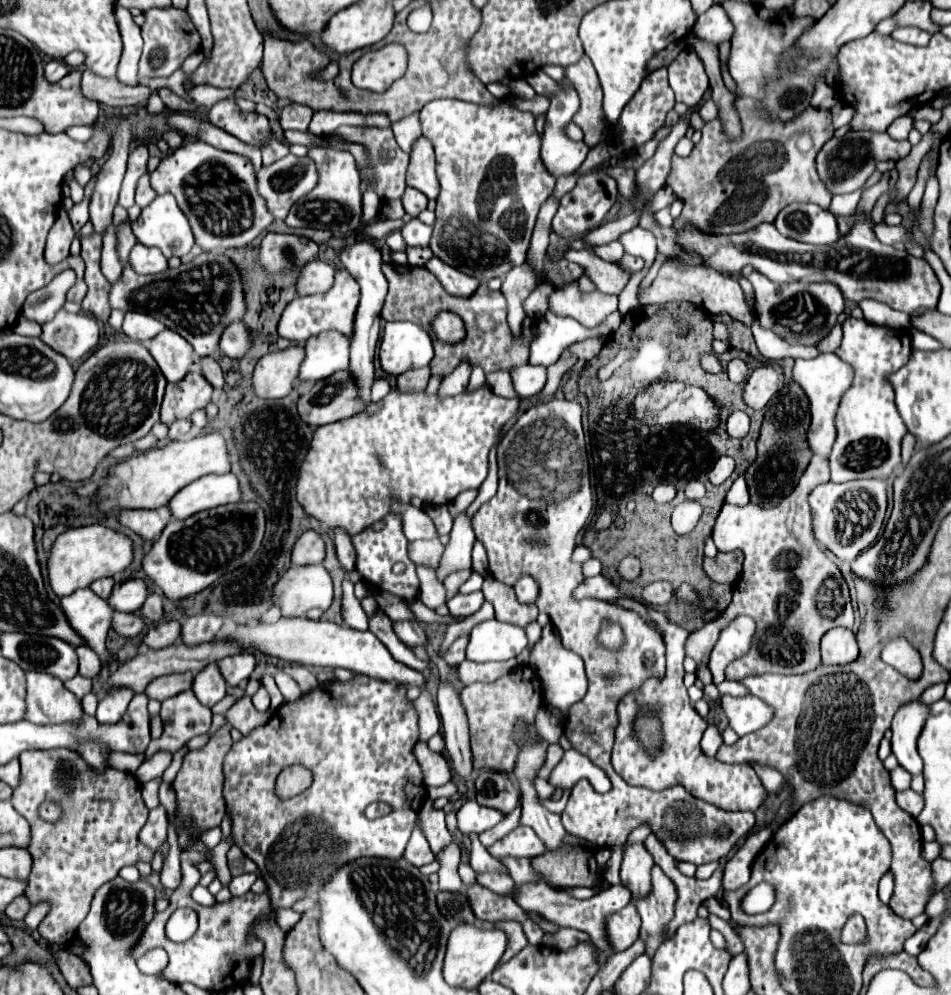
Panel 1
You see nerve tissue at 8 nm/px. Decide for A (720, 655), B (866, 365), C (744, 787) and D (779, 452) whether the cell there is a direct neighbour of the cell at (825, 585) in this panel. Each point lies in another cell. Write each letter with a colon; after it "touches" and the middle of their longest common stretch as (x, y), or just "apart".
A: touches (725, 625)
B: touches (829, 468)
C: touches (685, 644)
D: touches (785, 495)

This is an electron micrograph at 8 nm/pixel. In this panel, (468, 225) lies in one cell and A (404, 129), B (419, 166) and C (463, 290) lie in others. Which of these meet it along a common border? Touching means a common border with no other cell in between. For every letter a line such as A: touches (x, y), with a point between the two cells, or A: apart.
A: touches (419, 123)
B: touches (435, 164)
C: touches (457, 269)

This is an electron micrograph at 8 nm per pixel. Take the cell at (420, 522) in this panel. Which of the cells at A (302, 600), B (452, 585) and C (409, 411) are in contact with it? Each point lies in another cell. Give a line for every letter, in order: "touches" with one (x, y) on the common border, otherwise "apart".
A: apart
B: apart
C: touches (401, 504)

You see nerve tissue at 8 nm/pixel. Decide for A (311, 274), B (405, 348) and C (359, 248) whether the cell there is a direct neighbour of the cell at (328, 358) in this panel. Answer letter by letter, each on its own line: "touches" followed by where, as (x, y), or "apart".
A: apart
B: apart
C: touches (349, 352)

